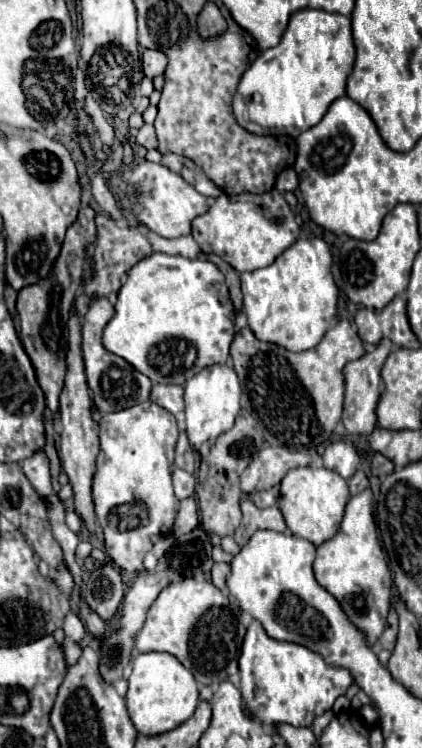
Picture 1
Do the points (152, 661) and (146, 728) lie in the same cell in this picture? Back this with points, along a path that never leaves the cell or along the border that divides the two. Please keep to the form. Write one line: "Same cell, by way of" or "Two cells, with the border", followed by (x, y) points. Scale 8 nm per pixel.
Same cell, by way of (147, 710)

